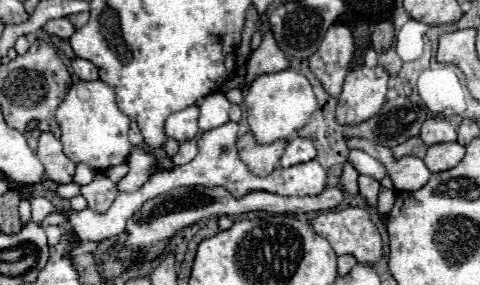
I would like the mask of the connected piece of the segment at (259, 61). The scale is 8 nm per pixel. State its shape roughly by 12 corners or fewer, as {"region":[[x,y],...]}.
{"region":[[268,30],[248,58],[246,74],[222,84],[220,92],[244,88],[254,78],[286,70],[290,60]]}

